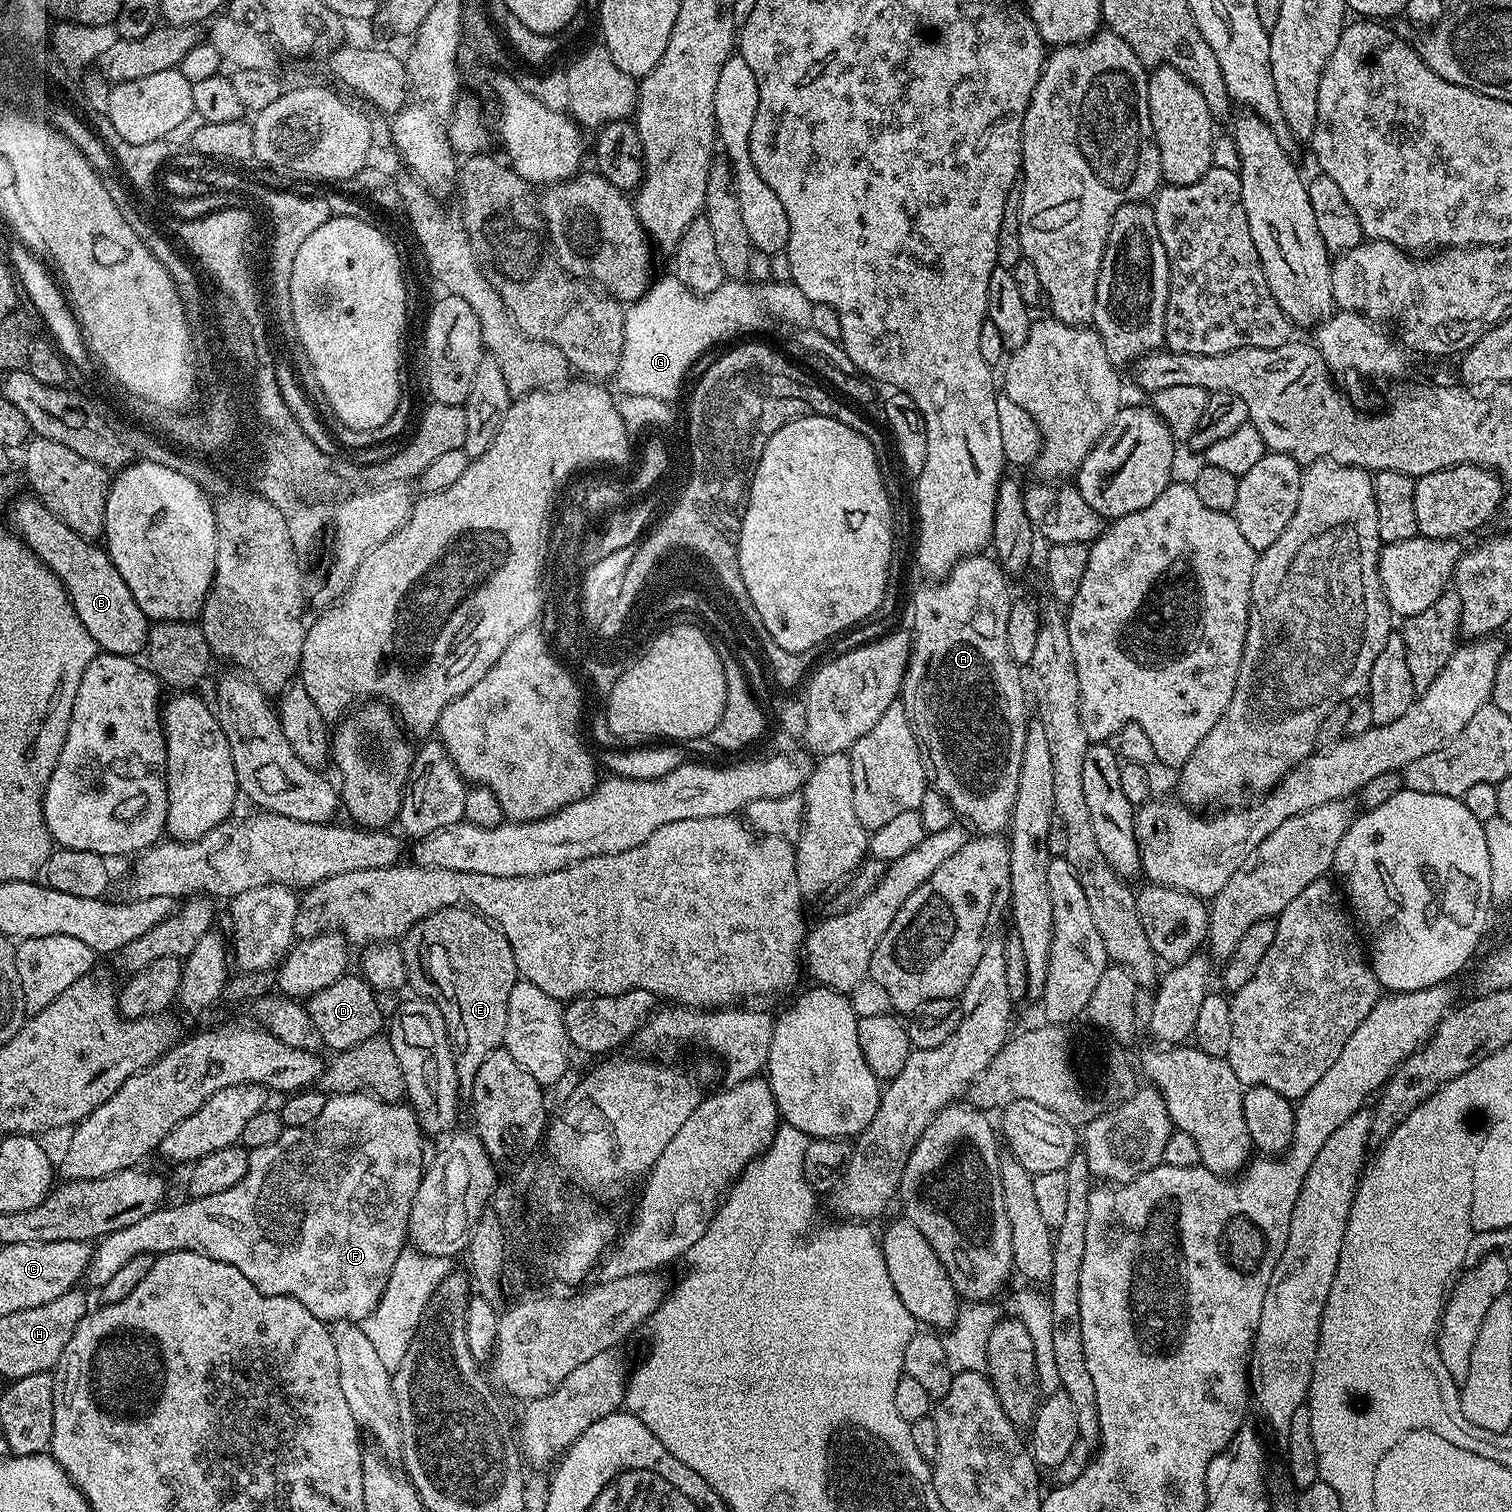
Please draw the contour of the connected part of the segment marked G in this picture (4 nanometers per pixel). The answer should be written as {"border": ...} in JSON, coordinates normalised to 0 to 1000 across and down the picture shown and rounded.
{"border":[[[446,181],[433,185],[425,198],[417,199],[413,203],[411,237],[409,237],[409,243],[406,249],[407,253],[409,253],[410,255],[409,259],[417,261],[433,262],[444,266],[449,261],[455,245],[467,231],[488,220],[496,218],[507,208],[526,216],[526,218],[536,216],[538,200],[523,185],[511,185],[505,190],[498,190],[493,186],[480,185],[470,194],[464,195],[456,191]]]}

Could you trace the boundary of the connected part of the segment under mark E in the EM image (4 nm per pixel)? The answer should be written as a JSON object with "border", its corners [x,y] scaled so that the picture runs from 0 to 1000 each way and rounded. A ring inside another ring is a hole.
{"border":[[[309,599],[285,603],[267,617],[266,626],[270,651],[276,659],[290,665],[295,676],[304,722],[312,723],[316,705],[333,690],[337,655],[343,647],[340,628],[327,611]]]}

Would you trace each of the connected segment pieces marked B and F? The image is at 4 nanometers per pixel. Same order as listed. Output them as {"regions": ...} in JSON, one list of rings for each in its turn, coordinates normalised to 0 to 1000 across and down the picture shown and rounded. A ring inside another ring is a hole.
{"regions":[[[[11,330],[5,337],[4,341],[5,346],[16,360],[40,383],[54,414],[57,414],[60,422],[62,422],[64,429],[79,434],[92,435],[98,424],[99,411],[91,398],[89,398],[86,388],[81,385],[81,380],[78,380],[71,364],[65,359],[46,351],[46,348],[38,343],[27,331]]],[[[226,722],[217,725],[216,731],[213,731],[213,737],[210,737],[210,739],[208,739],[208,742],[205,742],[205,745],[200,745],[199,746],[188,746],[188,749],[184,753],[184,755],[181,755],[179,758],[173,758],[173,759],[166,760],[164,763],[164,773],[163,778],[152,787],[147,787],[147,790],[139,790],[136,792],[124,792],[122,796],[114,796],[106,798],[104,800],[102,800],[102,803],[97,803],[97,806],[94,806],[91,808],[89,808],[87,811],[83,811],[81,813],[75,813],[75,816],[68,818],[61,826],[61,834],[58,835],[57,847],[62,849],[62,853],[66,853],[68,849],[73,848],[73,844],[83,836],[86,835],[86,832],[91,832],[91,829],[108,829],[109,828],[135,828],[139,832],[142,832],[144,835],[149,835],[152,837],[157,837],[157,840],[160,840],[160,843],[163,843],[163,845],[165,845],[165,848],[168,848],[168,851],[171,851],[171,853],[173,853],[177,857],[194,857],[197,861],[200,861],[200,864],[202,864],[202,866],[205,866],[205,869],[208,869],[210,872],[215,874],[222,874],[224,873],[235,873],[239,874],[245,869],[250,864],[253,858],[253,854],[255,853],[256,846],[258,845],[258,841],[261,839],[261,835],[263,833],[263,829],[268,825],[270,820],[270,809],[271,808],[271,800],[274,795],[274,790],[276,790],[276,784],[278,780],[280,778],[282,772],[282,765],[280,767],[280,757],[279,755],[279,749],[278,748],[278,743],[275,741],[275,738],[272,735],[272,732],[267,729],[257,729],[251,728],[243,722]]]]}

